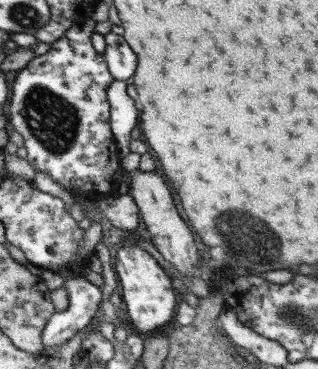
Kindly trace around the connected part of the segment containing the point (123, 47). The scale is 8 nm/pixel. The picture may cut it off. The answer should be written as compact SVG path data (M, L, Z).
M110 32L105 35L106 51L104 57L108 60L109 69L112 71L114 78L118 81L126 81L134 76L136 66L138 66L138 58L134 54L134 50L128 46L128 42Z

